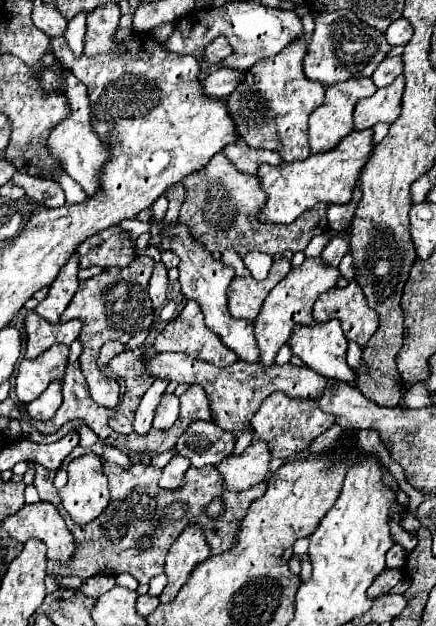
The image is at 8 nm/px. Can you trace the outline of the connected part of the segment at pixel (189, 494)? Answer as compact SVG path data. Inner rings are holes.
M103 460L103 472L109 478L109 488L113 490L113 500L107 506L105 514L101 514L99 518L95 518L93 522L89 522L85 526L75 526L63 508L58 490L53 484L52 478L55 472L48 471L35 462L29 462L29 464L35 470L33 485L38 491L40 500L52 503L59 510L59 514L64 520L67 520L67 524L77 540L77 550L75 550L75 556L71 558L69 566L53 562L53 560L47 562L47 574L55 574L55 576L91 578L97 574L111 576L111 574L127 572L127 574L135 576L139 584L149 584L149 580L153 576L163 572L165 558L167 558L171 544L191 524L197 524L205 536L213 534L213 538L209 538L213 554L221 554L221 552L233 548L233 544L237 542L239 526L241 526L239 522L245 518L249 504L253 500L261 498L267 490L267 484L257 484L257 486L241 492L241 498L239 498L237 492L225 492L225 486L221 484L221 476L219 476L217 468L209 466L209 468L199 468L199 470L189 468L185 486L177 492L169 492L169 490L159 488L159 484L157 484L161 478L159 468L145 466L145 464L123 468L113 462ZM223 496L225 496L225 500L237 500L237 502L231 502L231 504L223 502L225 512L219 518L209 518L205 512L205 506L213 498L223 500Z

